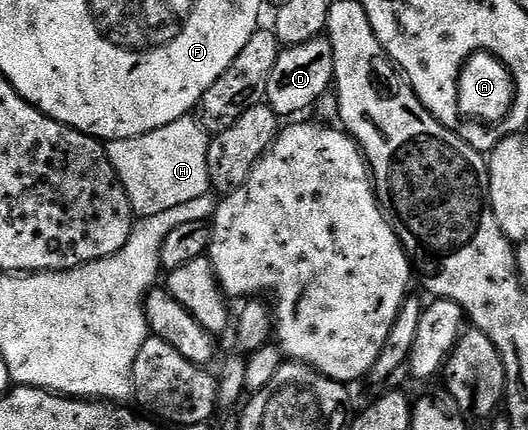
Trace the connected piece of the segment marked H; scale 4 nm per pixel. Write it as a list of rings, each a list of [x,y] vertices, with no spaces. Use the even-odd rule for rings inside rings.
[[[188,116],[168,123],[168,127],[148,131],[148,135],[107,141],[105,146],[130,206],[139,218],[144,218],[172,211],[172,207],[184,207],[191,199],[200,199],[211,192],[211,142],[211,134],[207,133],[201,120]]]

